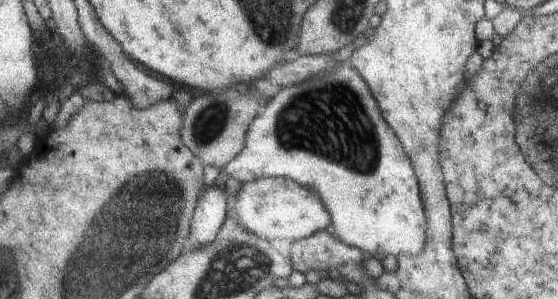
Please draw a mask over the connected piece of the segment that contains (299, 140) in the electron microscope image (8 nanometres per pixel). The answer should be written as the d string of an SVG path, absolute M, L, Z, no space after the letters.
M349 60L338 62L334 70L322 76L282 87L267 105L261 107L258 118L249 126L244 150L222 170L228 178L234 178L242 185L251 178L282 177L316 190L331 214L335 236L378 259L380 264L387 256L416 256L426 246L427 214L411 158L394 130L382 118L371 87Z

